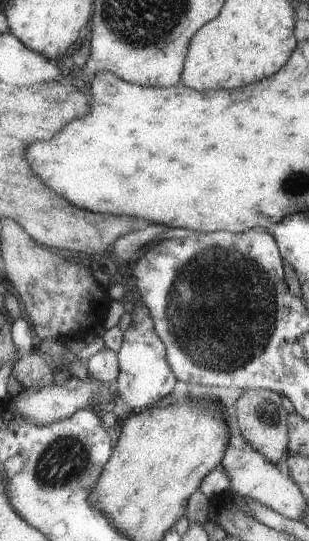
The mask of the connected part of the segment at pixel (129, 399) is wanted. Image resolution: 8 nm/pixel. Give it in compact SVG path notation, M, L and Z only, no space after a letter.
M138 301L130 315L130 324L122 331L122 342L116 351L118 374L115 378L114 391L117 395L119 410L139 409L170 394L176 377L166 360L166 346L154 330L153 318L149 310Z

